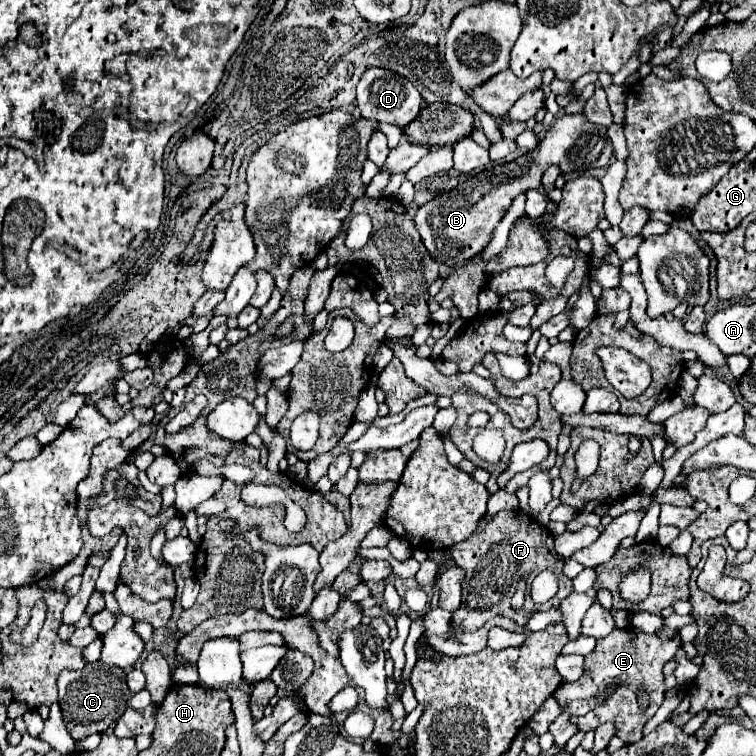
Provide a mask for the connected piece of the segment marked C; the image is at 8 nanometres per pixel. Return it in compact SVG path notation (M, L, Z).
M101 661L89 663L79 671L63 671L59 675L59 705L67 731L73 739L85 739L93 733L105 733L109 723L119 719L127 709L131 691L125 683L125 671L113 665L103 665Z

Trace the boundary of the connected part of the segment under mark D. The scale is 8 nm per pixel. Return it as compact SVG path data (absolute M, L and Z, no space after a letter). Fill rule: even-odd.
M371 67L363 73L363 77L357 85L357 107L361 109L361 115L365 119L385 121L385 123L391 123L391 125L397 125L403 129L419 115L421 103L423 103L423 97L413 87L413 83L389 69Z

